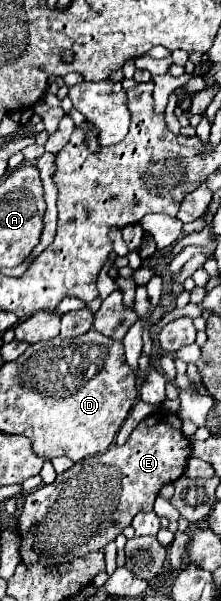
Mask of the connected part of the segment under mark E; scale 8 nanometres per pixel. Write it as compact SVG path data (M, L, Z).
M156 410L148 418L144 418L134 432L130 434L124 446L110 446L104 454L90 456L70 470L56 476L52 484L40 486L38 490L26 496L18 532L20 532L20 554L26 564L42 562L46 568L66 564L76 556L86 556L88 552L104 548L108 542L116 540L118 534L132 522L138 512L150 512L154 508L154 500L164 484L176 482L186 468L186 462L192 454L190 440L182 434L182 420L174 412Z

